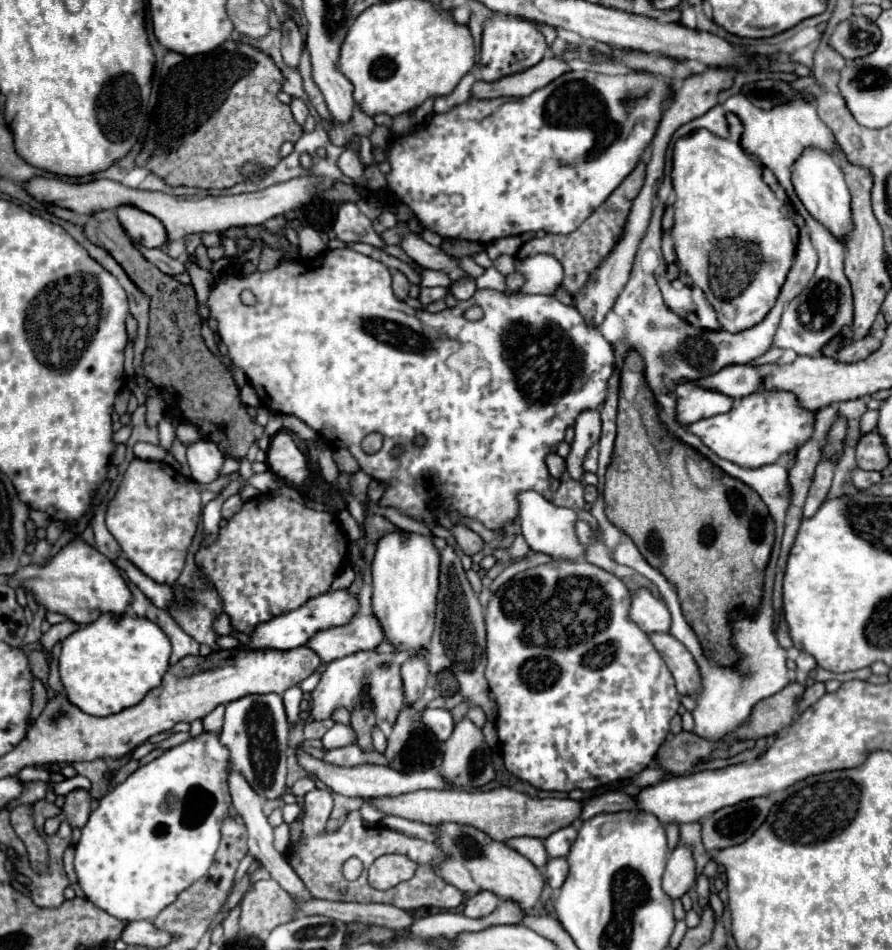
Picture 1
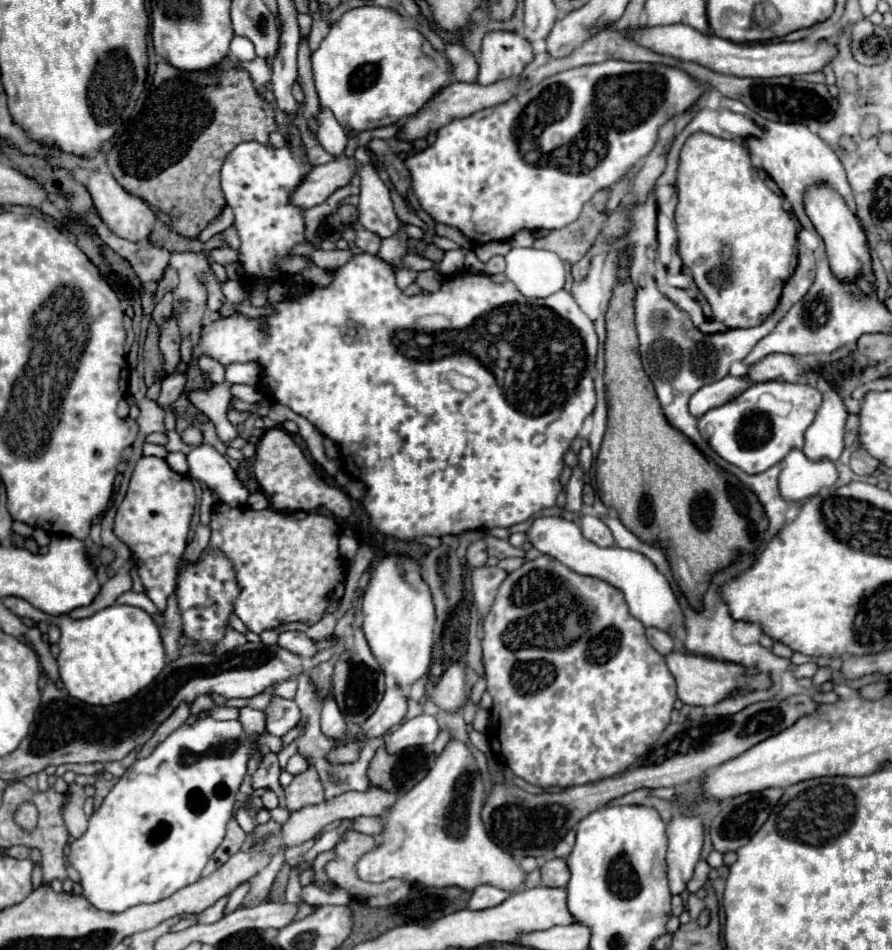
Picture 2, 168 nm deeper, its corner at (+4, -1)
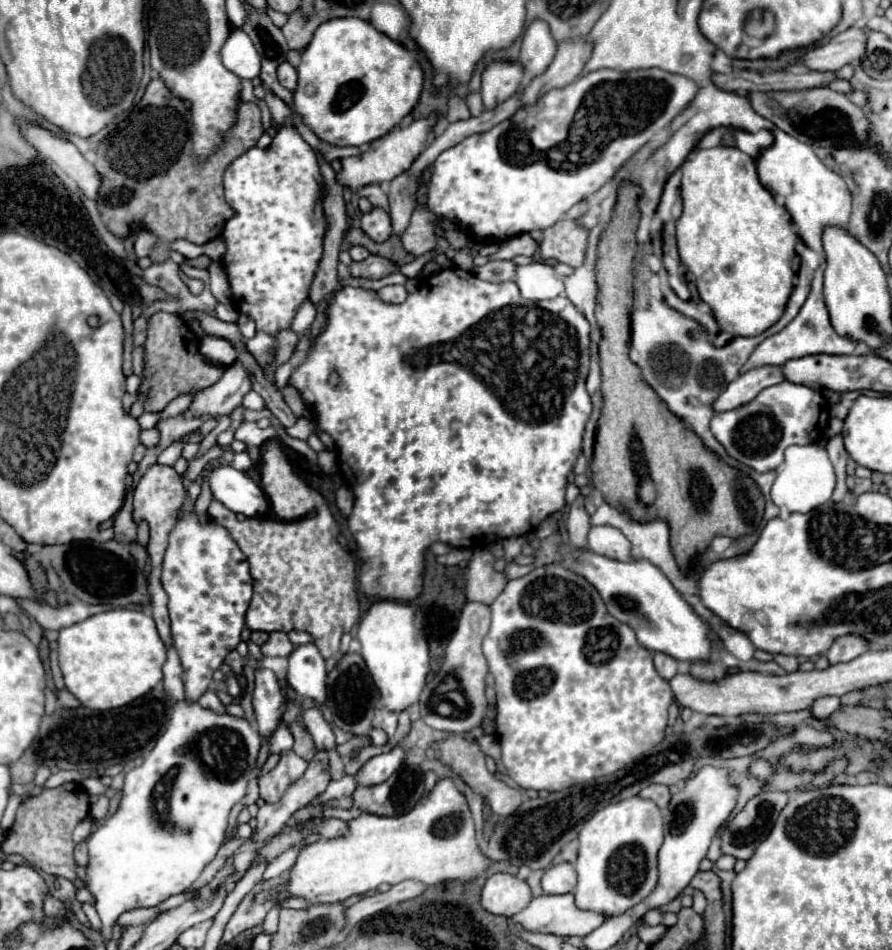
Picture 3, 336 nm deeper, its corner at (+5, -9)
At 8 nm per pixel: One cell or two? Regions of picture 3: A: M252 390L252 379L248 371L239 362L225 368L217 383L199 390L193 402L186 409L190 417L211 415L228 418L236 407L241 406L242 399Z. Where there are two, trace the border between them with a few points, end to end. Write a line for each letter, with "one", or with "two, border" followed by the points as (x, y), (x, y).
A: one

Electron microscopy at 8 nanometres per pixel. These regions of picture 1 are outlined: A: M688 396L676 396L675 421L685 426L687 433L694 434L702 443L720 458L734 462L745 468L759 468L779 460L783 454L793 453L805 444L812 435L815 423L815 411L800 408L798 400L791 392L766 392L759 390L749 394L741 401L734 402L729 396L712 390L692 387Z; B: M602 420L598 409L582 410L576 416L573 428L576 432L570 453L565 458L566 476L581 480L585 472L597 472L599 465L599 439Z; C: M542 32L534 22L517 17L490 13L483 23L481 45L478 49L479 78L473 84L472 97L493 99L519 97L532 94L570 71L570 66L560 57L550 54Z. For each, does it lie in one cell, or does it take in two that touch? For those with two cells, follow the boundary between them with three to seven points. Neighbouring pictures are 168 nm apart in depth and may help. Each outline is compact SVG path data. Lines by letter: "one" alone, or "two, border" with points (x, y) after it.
A: two, border (735, 403), (724, 413), (698, 419), (685, 427)
B: two, border (596, 445), (594, 444), (584, 454), (581, 461), (581, 468), (585, 471)
C: two, border (549, 54), (528, 69), (500, 77), (495, 81), (483, 81), (479, 78)

